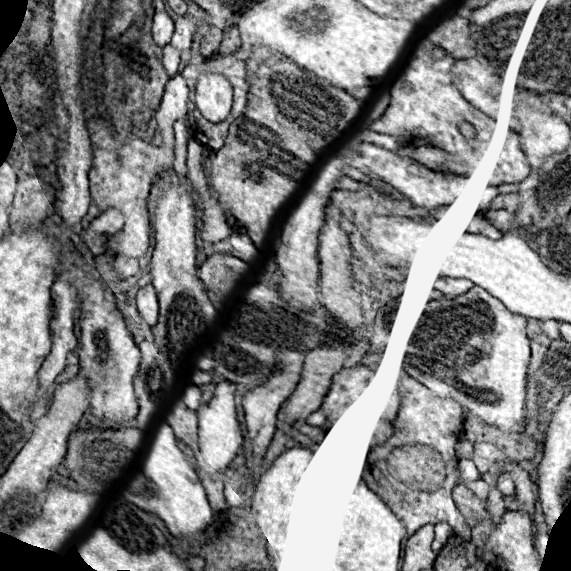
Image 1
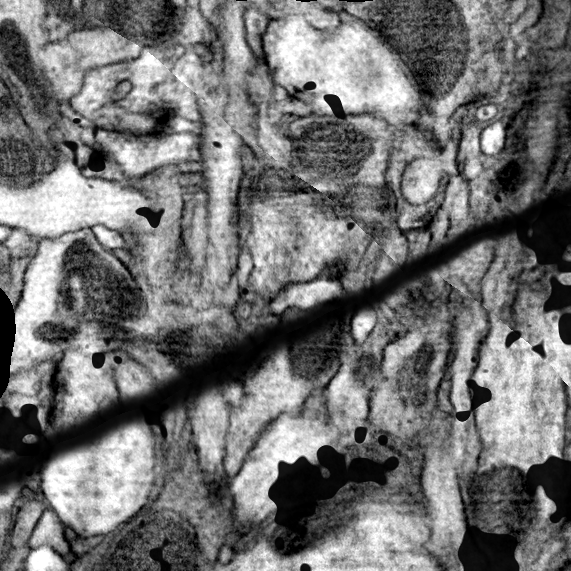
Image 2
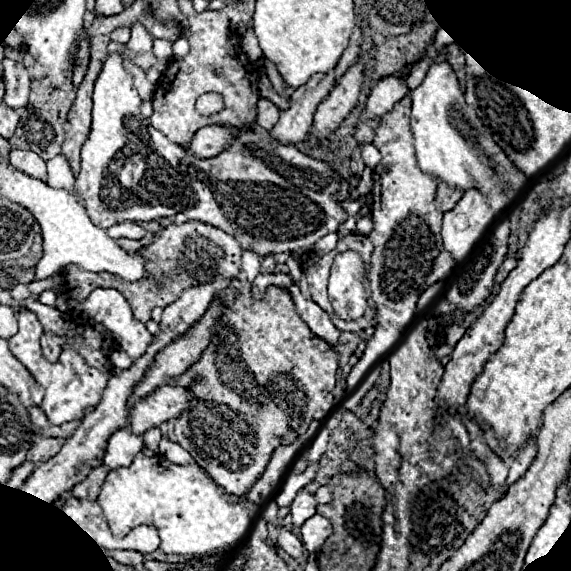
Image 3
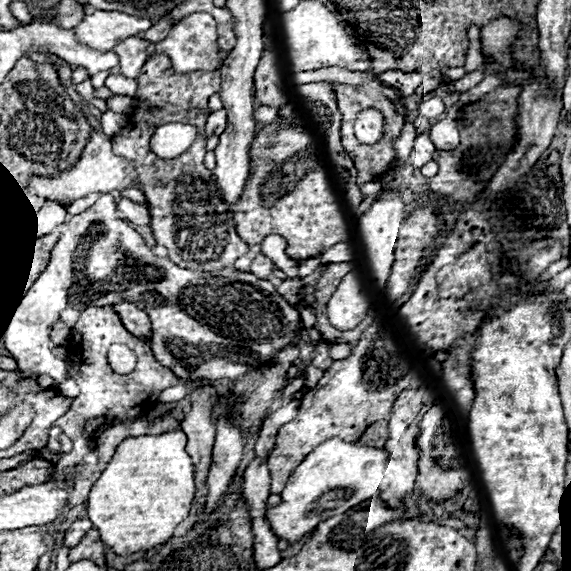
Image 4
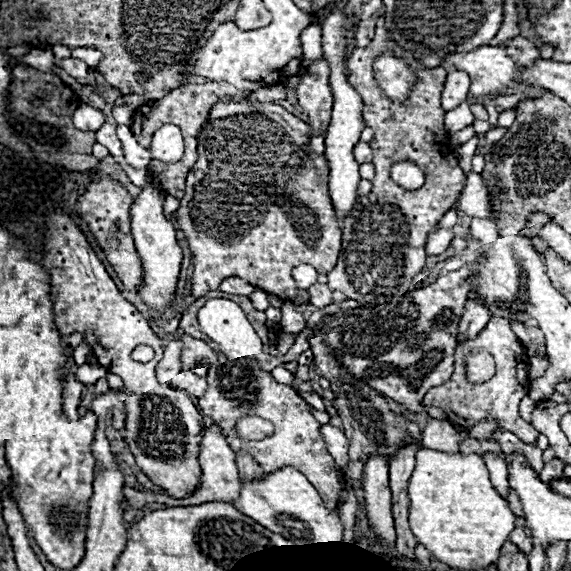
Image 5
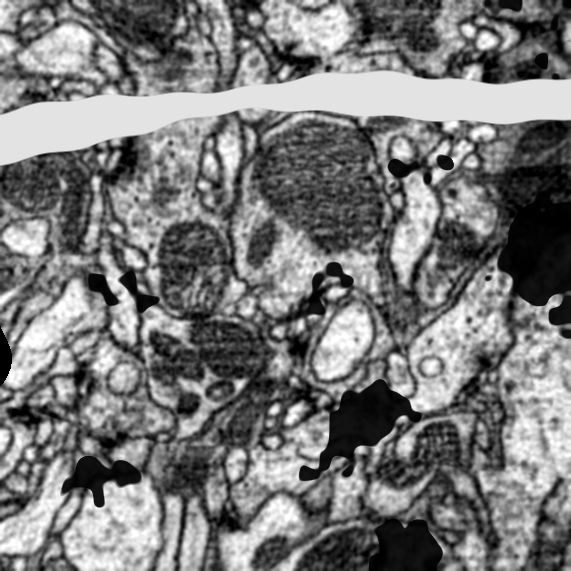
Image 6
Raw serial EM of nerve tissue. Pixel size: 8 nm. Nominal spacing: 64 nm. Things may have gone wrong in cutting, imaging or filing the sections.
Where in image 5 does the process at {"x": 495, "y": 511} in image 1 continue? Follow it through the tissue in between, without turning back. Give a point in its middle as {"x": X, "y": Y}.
{"x": 403, "y": 343}

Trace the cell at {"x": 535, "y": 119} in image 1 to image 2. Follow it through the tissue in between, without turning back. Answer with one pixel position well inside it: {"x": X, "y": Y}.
{"x": 59, "y": 62}

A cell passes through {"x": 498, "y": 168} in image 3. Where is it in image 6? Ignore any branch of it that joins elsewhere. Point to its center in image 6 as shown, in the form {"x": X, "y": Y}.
{"x": 244, "y": 554}

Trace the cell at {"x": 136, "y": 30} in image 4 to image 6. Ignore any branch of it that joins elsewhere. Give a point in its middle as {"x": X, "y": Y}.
{"x": 66, "y": 51}

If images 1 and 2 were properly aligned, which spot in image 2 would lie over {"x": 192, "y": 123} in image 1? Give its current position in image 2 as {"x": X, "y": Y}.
{"x": 431, "y": 214}

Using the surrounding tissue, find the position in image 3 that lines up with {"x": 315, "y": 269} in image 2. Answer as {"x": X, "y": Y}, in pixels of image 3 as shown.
{"x": 307, "y": 336}

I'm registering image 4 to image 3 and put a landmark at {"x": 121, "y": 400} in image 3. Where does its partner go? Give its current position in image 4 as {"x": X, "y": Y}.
{"x": 244, "y": 68}

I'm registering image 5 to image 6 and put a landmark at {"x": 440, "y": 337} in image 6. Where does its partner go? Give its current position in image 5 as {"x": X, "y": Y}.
{"x": 131, "y": 324}

